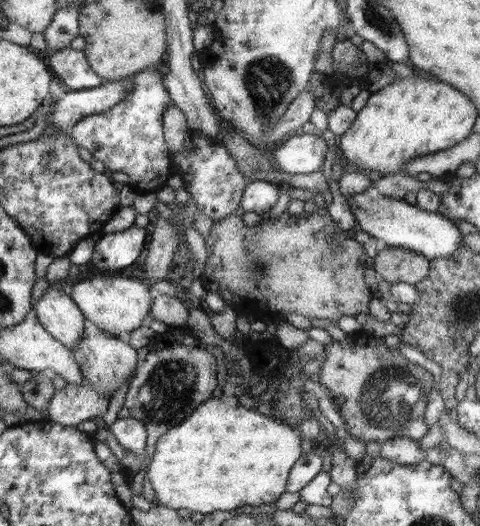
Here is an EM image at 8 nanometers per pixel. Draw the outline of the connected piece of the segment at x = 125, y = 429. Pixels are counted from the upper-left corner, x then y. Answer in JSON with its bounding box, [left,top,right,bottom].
[110,418,148,457]

